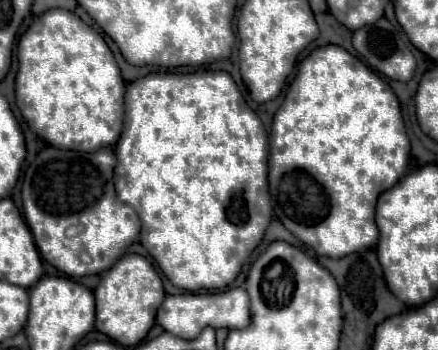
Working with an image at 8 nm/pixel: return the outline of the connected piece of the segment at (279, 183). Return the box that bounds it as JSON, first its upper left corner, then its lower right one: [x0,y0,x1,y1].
[269,44,409,258]

